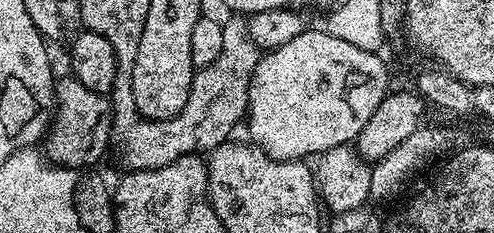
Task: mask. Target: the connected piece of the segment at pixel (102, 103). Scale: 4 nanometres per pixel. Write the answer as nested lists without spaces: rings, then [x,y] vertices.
[[[72,77],[59,78],[54,84],[54,108],[50,126],[44,136],[46,151],[44,155],[49,162],[60,167],[90,169],[101,157],[112,141],[112,116],[109,98],[92,89],[84,89],[80,81]]]

